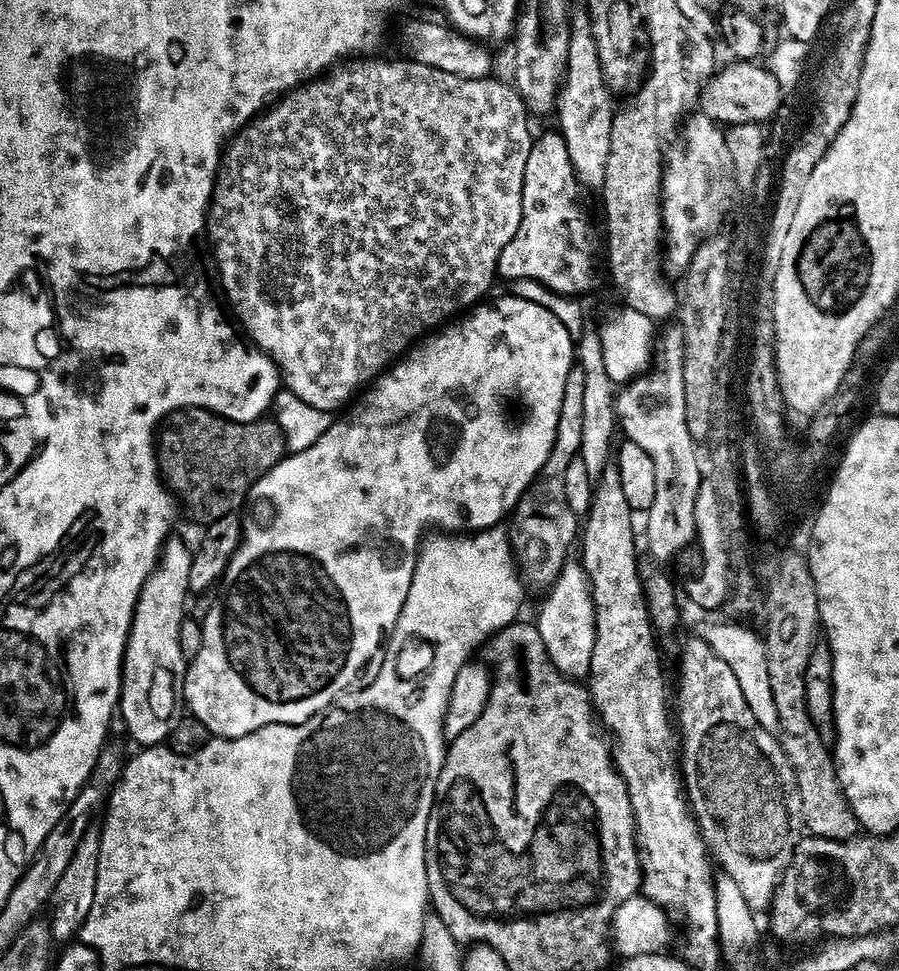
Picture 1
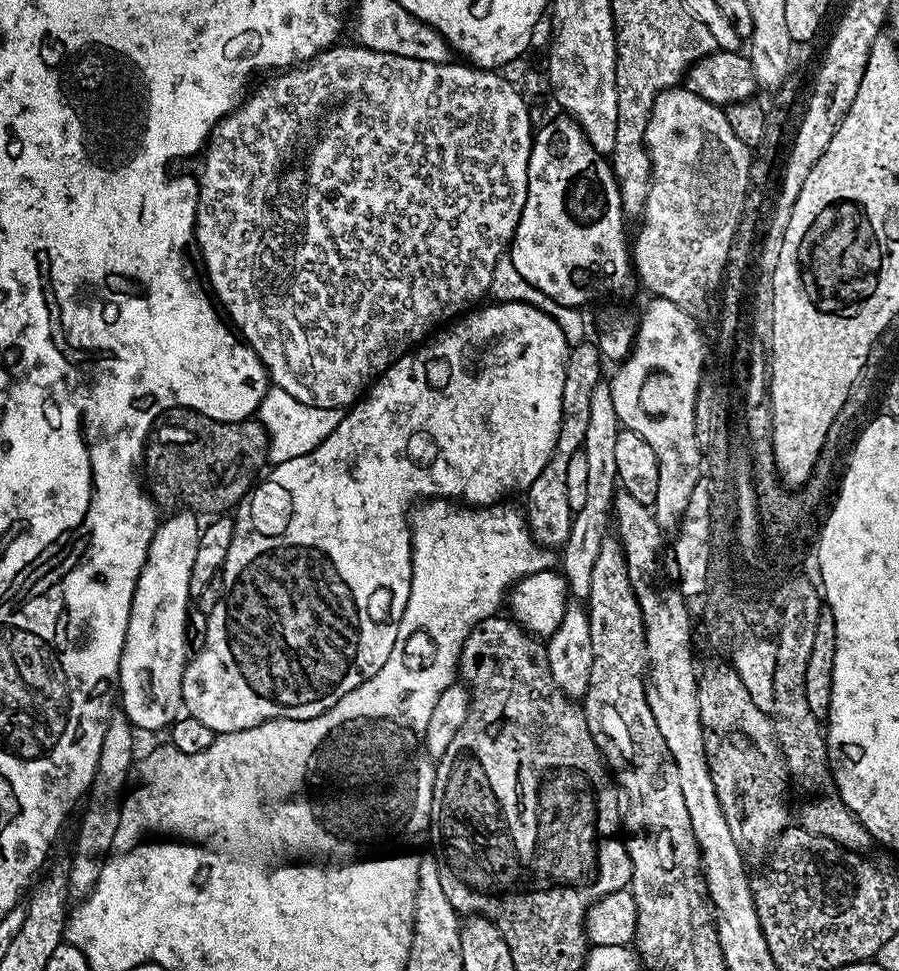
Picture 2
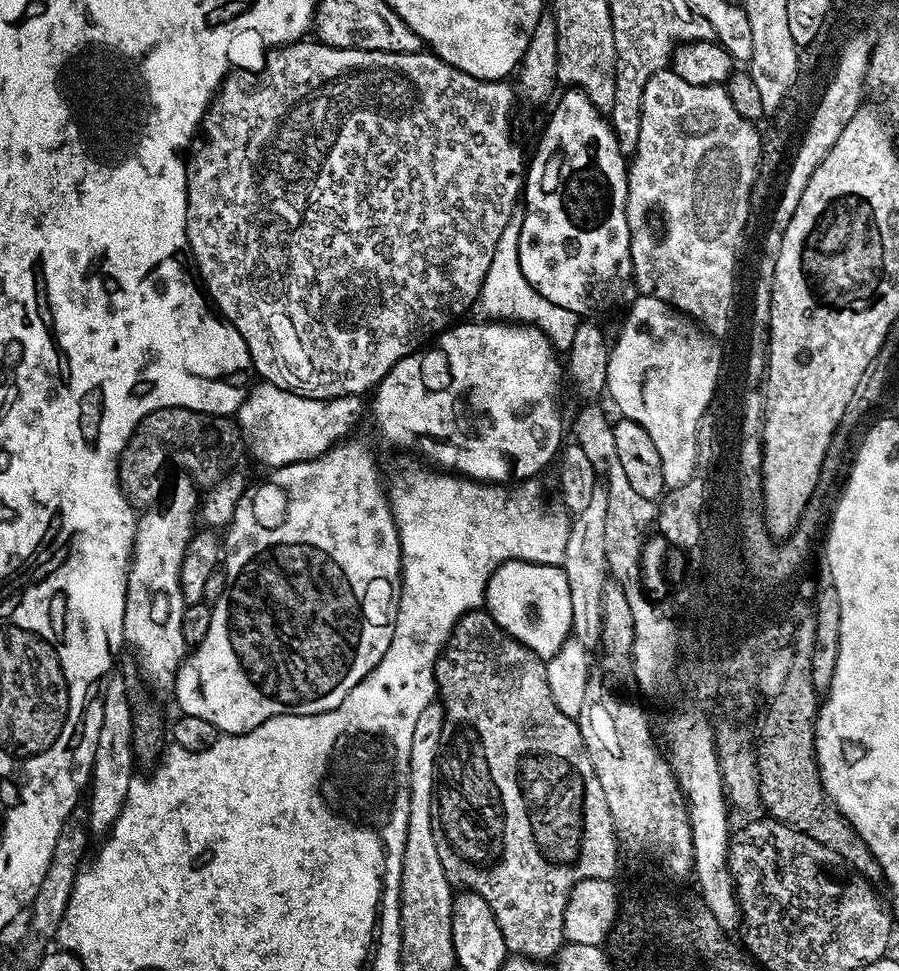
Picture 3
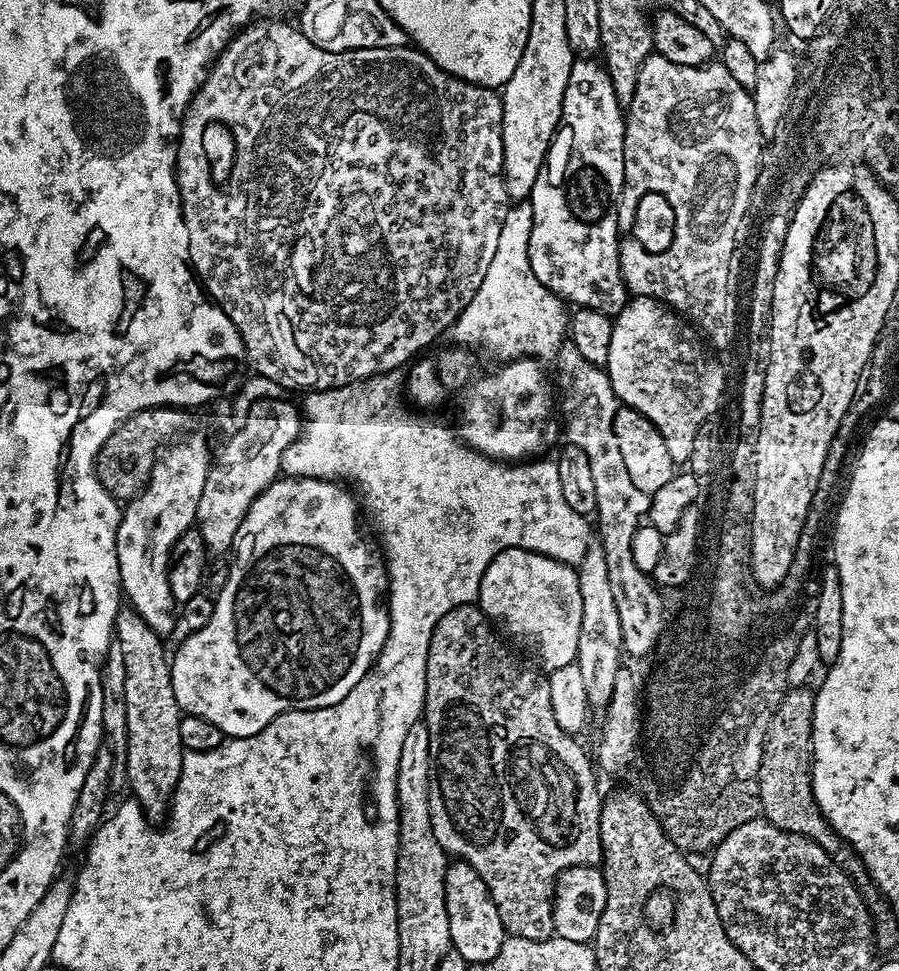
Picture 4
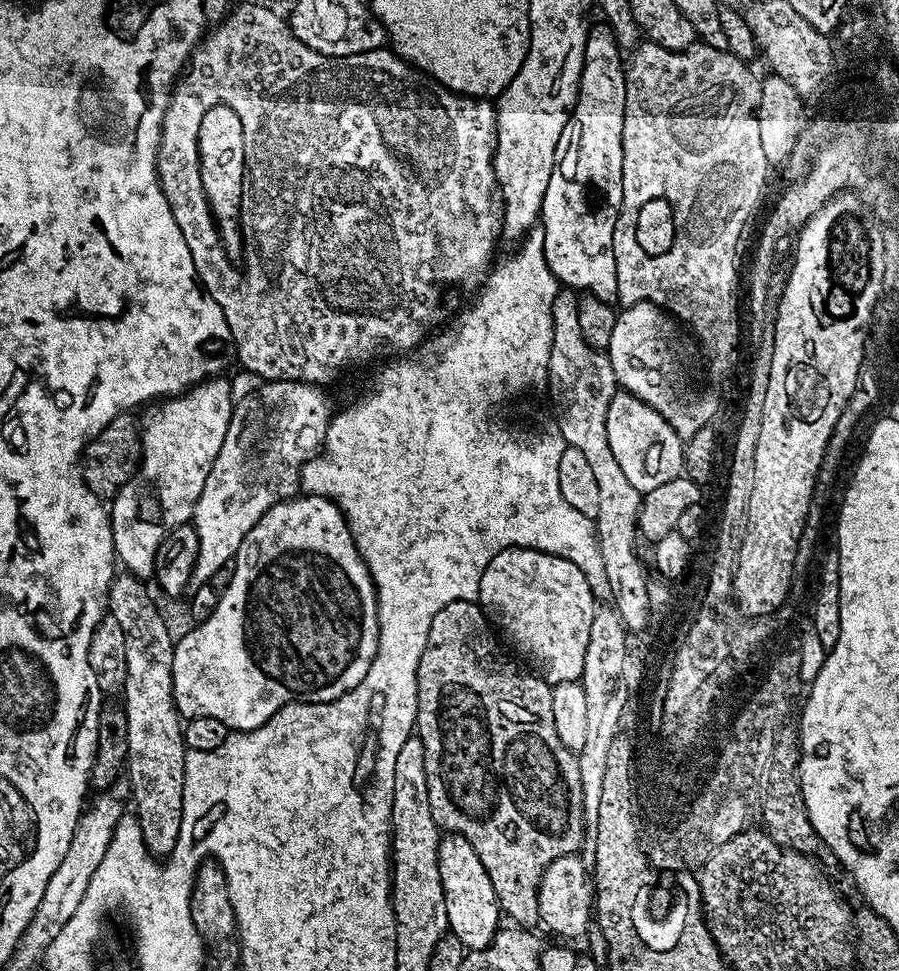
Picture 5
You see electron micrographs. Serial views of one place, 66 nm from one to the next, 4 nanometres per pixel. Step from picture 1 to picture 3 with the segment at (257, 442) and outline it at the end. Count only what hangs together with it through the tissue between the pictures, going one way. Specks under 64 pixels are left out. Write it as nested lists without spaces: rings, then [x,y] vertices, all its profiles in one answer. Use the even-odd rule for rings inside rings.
[[[159,408],[134,430],[122,450],[118,461],[120,490],[133,508],[147,510],[153,507],[165,495],[171,464],[177,464],[180,470],[187,470],[201,489],[211,489],[213,484],[233,471],[232,463],[236,460],[240,444],[242,448],[242,433],[235,419],[211,417],[195,408]]]

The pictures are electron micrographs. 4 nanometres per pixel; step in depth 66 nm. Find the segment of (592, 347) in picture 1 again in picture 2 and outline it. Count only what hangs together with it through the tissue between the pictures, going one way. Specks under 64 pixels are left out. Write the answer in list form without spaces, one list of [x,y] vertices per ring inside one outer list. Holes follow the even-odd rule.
[[[602,380],[594,388],[590,398],[590,421],[586,430],[583,451],[588,466],[588,486],[585,505],[582,510],[573,513],[570,534],[561,547],[562,566],[560,566],[569,593],[575,598],[586,600],[590,592],[590,574],[593,573],[594,561],[601,549],[601,542],[606,539],[606,526],[610,524],[610,511],[613,498],[618,490],[617,462],[615,461],[615,443],[620,431],[620,423],[614,411],[611,385]]]

